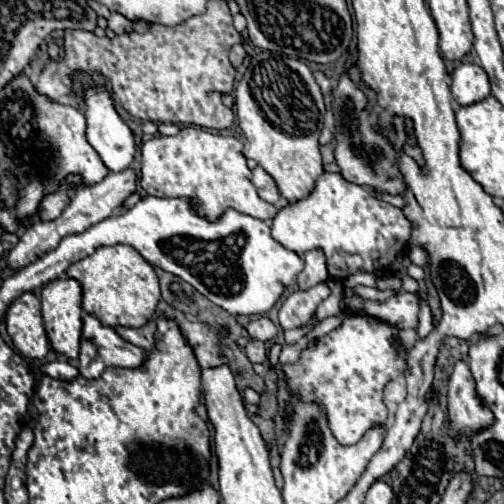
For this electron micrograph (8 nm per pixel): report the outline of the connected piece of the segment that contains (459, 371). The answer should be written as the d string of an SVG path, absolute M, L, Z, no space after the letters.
M456 361L448 383L448 413L452 435L472 435L492 423L492 413L484 409L474 393L474 377L466 361Z

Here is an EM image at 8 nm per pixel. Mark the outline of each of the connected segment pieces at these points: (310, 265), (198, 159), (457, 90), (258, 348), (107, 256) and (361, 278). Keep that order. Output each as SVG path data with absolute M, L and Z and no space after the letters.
M312 249L304 253L304 269L298 275L298 285L300 289L308 289L312 285L318 285L328 279L326 271L326 257L320 249Z
M184 127L174 137L156 137L142 145L140 185L146 189L146 193L154 197L192 197L192 201L196 201L196 211L204 213L204 217L212 221L228 207L262 221L272 219L276 215L276 207L258 197L256 187L250 181L250 175L252 173L246 165L246 157L242 155L242 143L230 135L208 133L198 127Z
M462 63L452 73L450 89L458 105L472 105L490 95L490 81L480 65Z
M250 339L246 343L246 357L252 361L252 363L264 363L266 361L266 345L262 341L256 341L256 339Z
M130 245L100 247L94 255L72 263L66 275L82 285L82 309L106 327L142 327L162 295L154 267Z
M356 271L356 273L352 273L350 277L344 279L344 285L346 287L356 287L356 285L374 287L376 285L376 275L374 273L368 273L368 271Z

